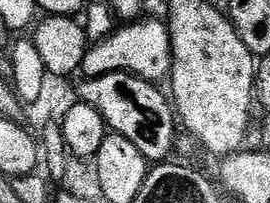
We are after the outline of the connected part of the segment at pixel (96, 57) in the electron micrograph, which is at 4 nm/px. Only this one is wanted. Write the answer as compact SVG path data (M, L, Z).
M146 18L121 25L102 42L89 47L80 72L85 79L108 73L129 73L156 84L169 77L172 62L169 27L163 21Z

